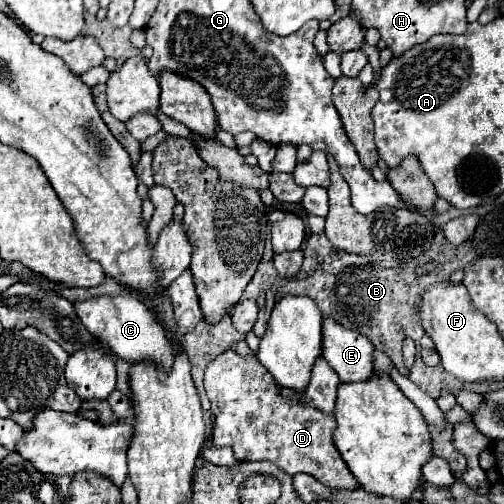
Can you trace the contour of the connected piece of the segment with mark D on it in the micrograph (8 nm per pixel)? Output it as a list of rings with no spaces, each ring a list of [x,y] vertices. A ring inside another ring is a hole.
[[[226,350],[220,354],[214,362],[208,364],[206,376],[204,376],[204,388],[212,404],[214,414],[214,446],[232,446],[238,460],[246,462],[274,462],[278,468],[286,470],[286,474],[310,474],[318,482],[326,484],[328,488],[358,488],[358,482],[346,468],[344,460],[340,458],[340,452],[336,450],[332,442],[332,434],[336,430],[334,416],[322,414],[320,410],[314,410],[310,406],[300,406],[296,400],[284,400],[280,396],[280,388],[270,378],[270,372],[256,360],[246,360],[238,356],[234,350]]]

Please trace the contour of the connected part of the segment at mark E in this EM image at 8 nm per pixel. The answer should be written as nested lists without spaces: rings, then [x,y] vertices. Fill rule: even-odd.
[[[330,318],[322,324],[322,354],[344,384],[366,382],[374,374],[372,342]]]

